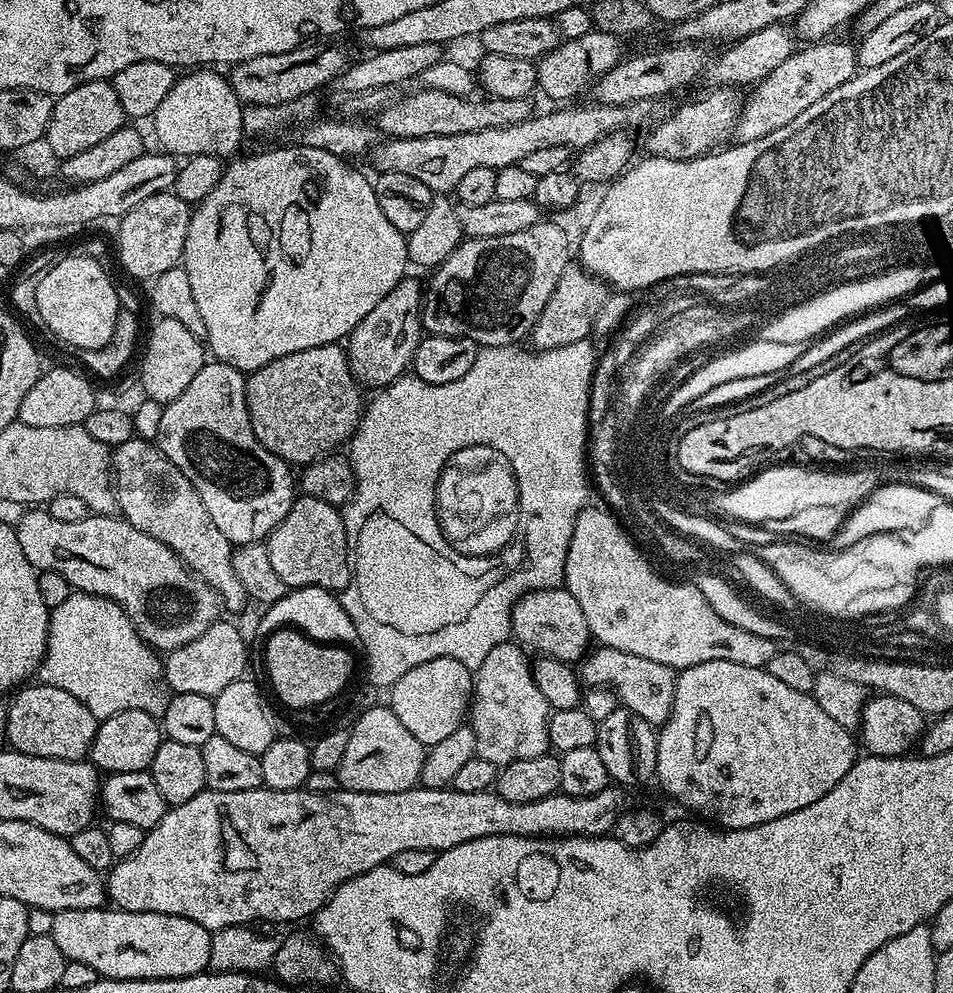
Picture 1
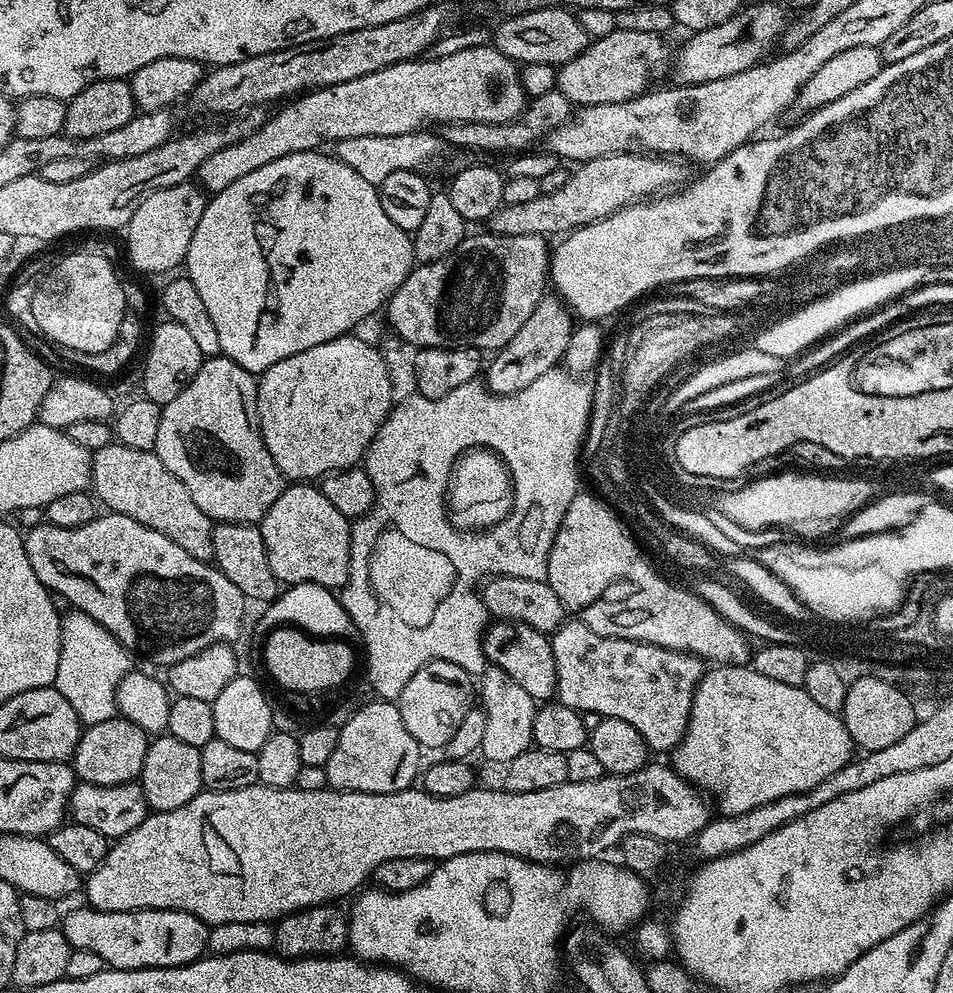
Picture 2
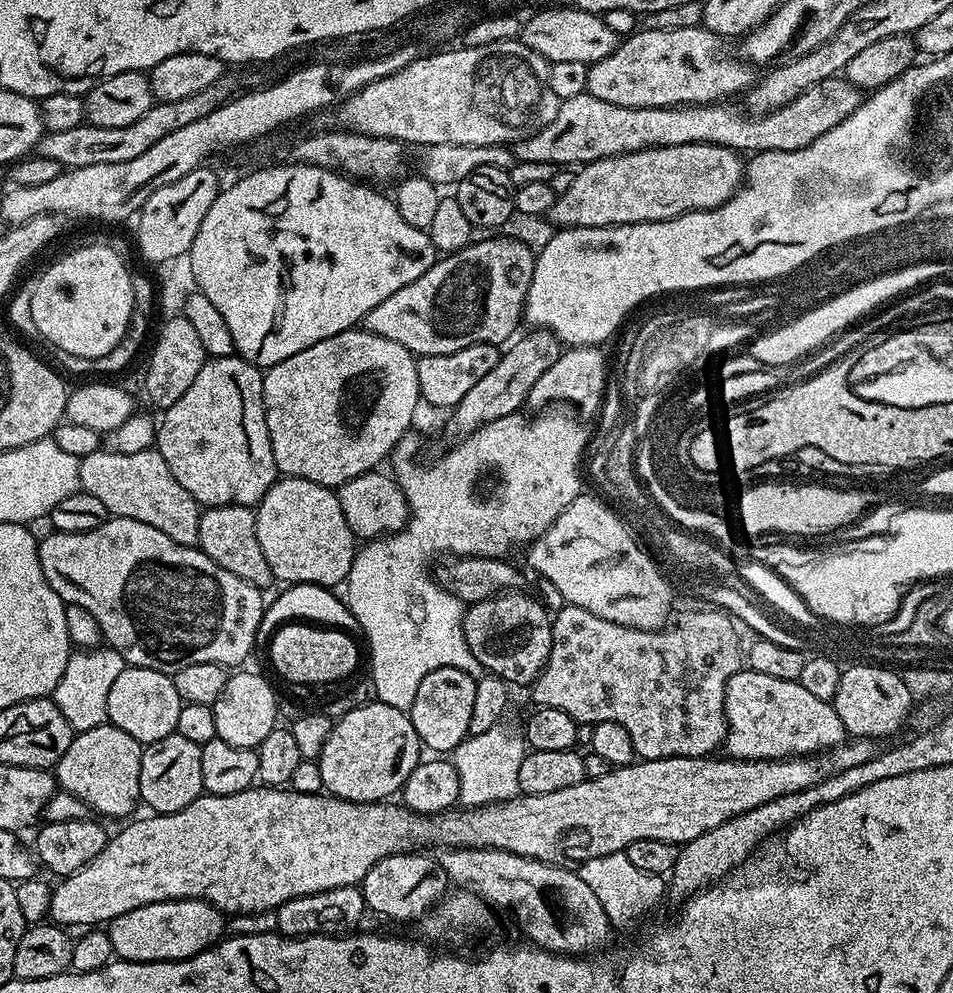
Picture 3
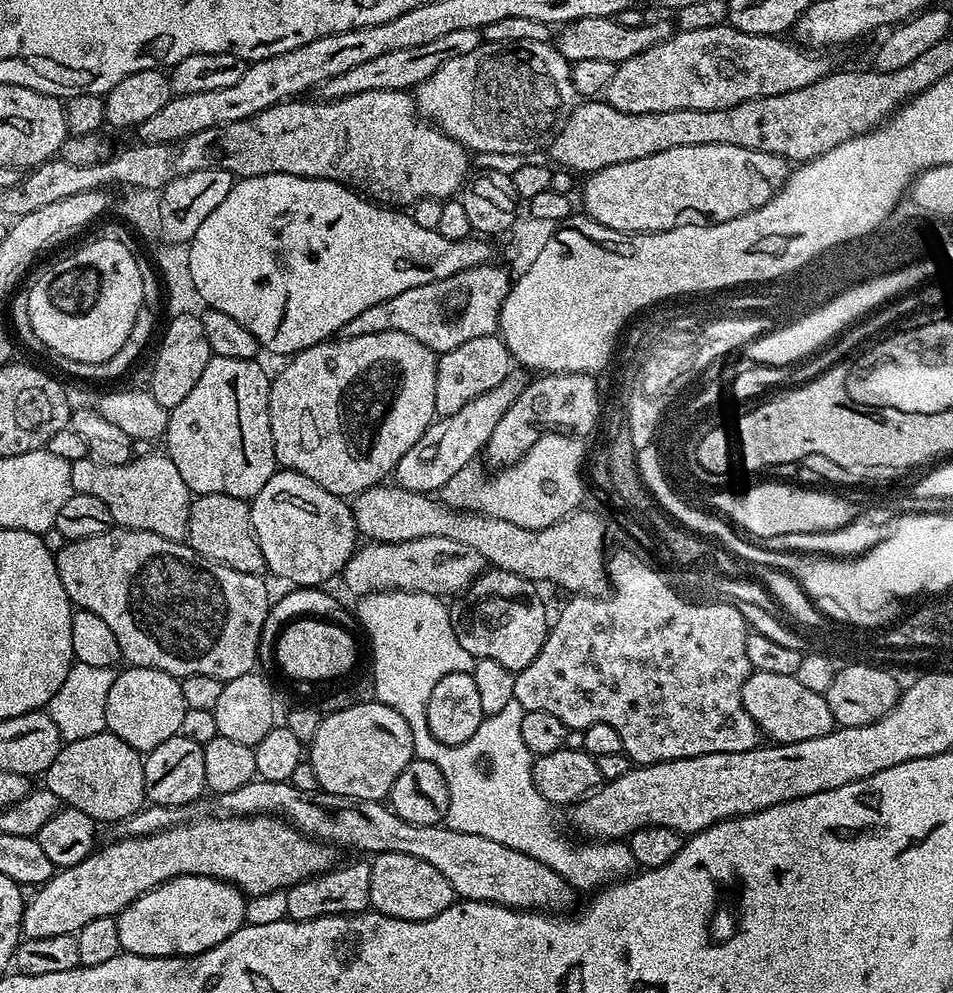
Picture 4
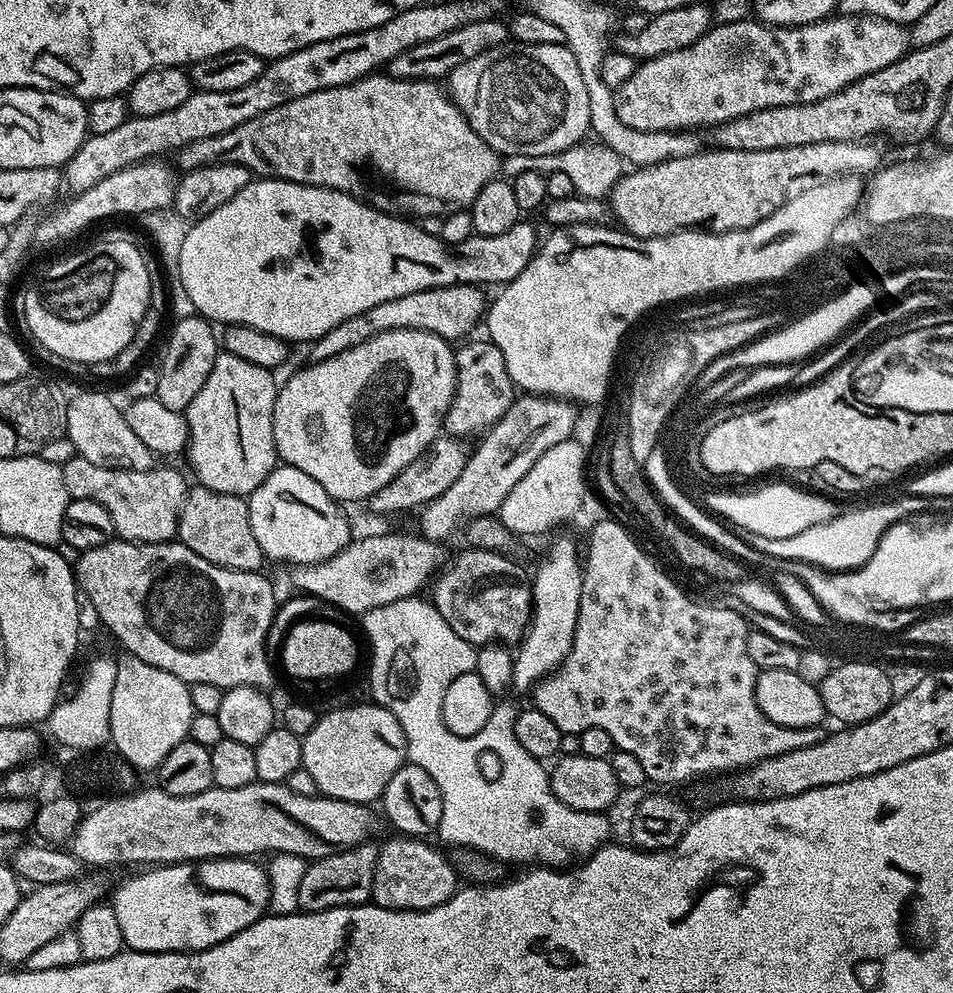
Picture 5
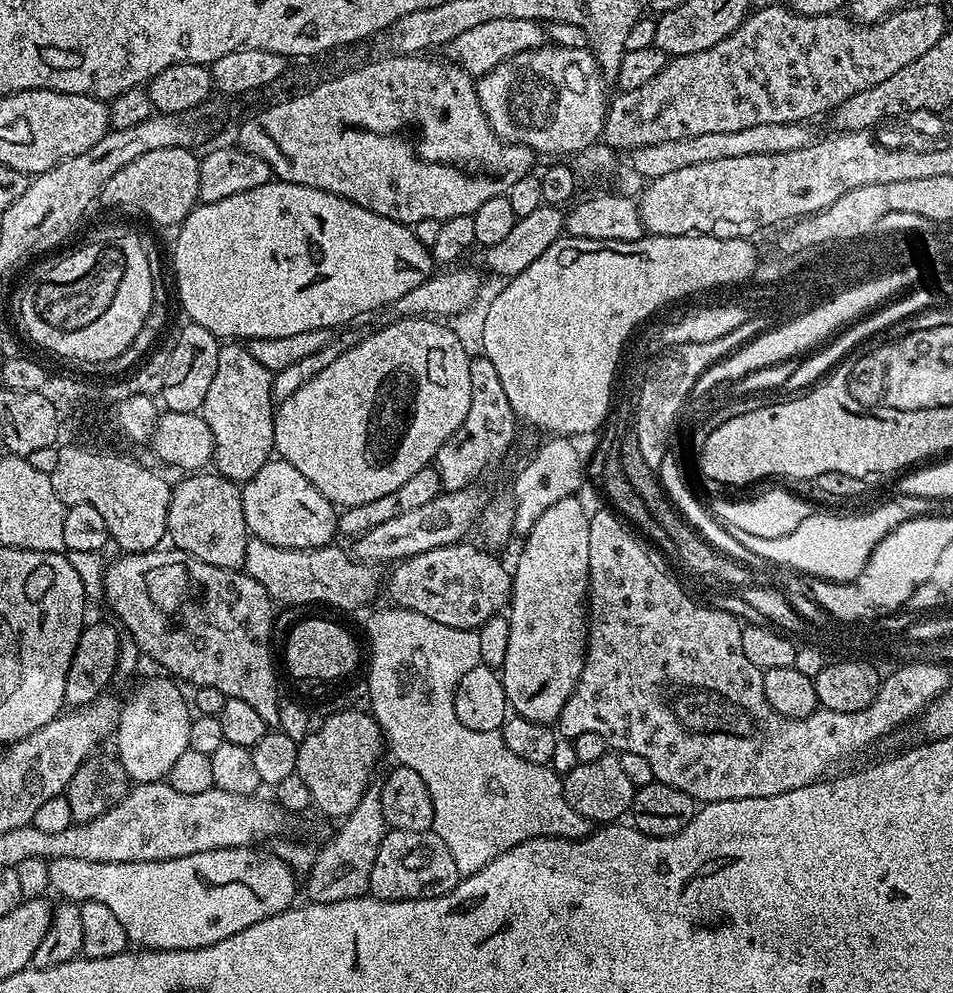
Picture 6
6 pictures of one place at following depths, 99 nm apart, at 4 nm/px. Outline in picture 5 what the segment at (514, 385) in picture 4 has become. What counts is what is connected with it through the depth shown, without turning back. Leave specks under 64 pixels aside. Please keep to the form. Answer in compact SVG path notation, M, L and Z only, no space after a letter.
M437 436L436 441L422 455L414 458L414 462L410 462L410 466L406 466L406 470L398 474L398 478L394 478L389 484L382 486L382 490L369 496L366 507L380 516L386 515L387 512L415 513L434 498L438 498L438 494L446 494L446 490L454 486L458 474L462 474L462 466L466 466L468 461L470 452L467 447L464 449L464 444L463 439L455 436Z

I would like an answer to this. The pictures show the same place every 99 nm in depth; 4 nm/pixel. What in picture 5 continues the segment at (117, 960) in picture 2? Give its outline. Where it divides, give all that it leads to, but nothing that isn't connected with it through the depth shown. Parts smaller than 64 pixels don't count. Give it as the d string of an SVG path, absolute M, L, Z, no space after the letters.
M213 858L211 860L197 860L195 862L185 862L182 864L165 864L163 866L152 866L147 870L140 870L137 876L129 878L125 884L120 884L116 888L116 893L110 897L110 903L118 918L118 926L122 929L122 938L125 945L134 952L201 952L204 948L212 948L216 944L221 944L230 939L234 934L246 930L254 922L258 922L268 912L270 902L270 882L268 873L263 863L252 858Z

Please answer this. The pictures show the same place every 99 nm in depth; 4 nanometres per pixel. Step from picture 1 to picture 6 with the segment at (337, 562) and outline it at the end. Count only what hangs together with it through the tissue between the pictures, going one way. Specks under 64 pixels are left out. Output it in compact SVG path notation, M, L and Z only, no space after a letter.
M270 458L254 478L242 484L242 514L246 514L246 526L255 539L282 546L283 548L324 548L333 543L338 532L338 508L331 504L303 474L294 470L290 462L279 458Z

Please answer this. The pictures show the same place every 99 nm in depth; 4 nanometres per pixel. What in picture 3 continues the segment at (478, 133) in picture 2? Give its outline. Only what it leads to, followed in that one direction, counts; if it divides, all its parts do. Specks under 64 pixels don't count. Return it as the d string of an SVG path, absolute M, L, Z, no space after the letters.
M843 78L818 82L781 108L763 114L753 114L743 107L734 108L728 102L670 108L627 108L614 106L614 102L602 102L602 98L594 98L594 94L585 90L561 100L554 120L533 136L511 145L510 151L516 160L522 162L557 166L583 166L607 156L620 156L624 152L687 144L717 144L740 154L793 152L805 148L814 142L814 138L850 118L861 99L861 89Z

